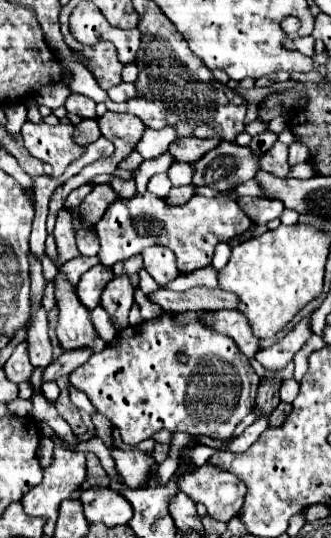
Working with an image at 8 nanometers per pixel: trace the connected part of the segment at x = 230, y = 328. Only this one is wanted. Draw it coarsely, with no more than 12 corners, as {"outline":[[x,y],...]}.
{"outline":[[235,309],[197,311],[199,321],[231,337],[239,351],[253,357],[259,339]]}

